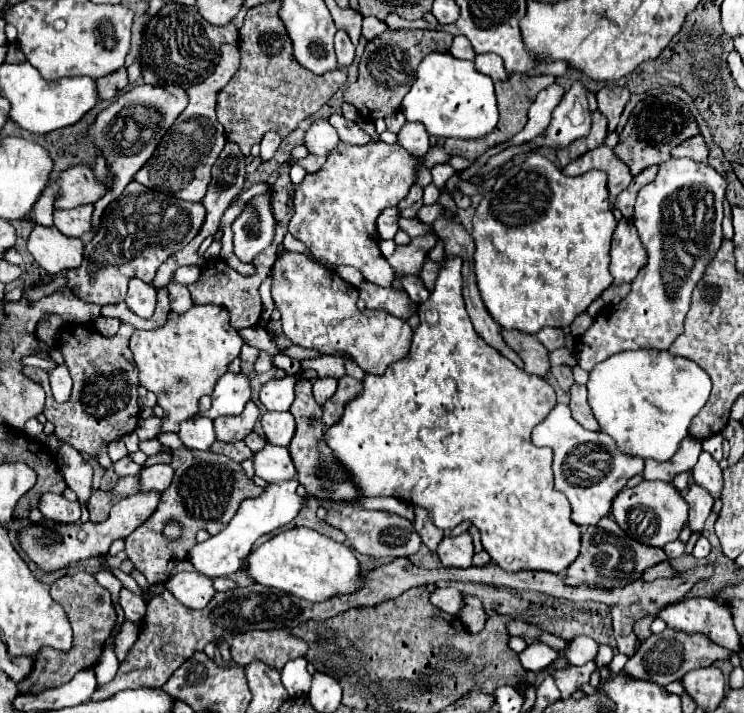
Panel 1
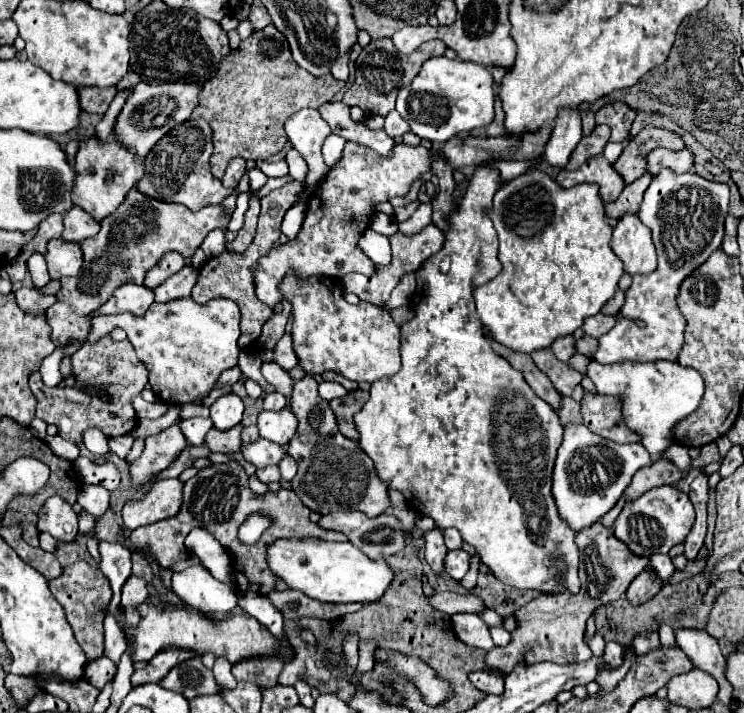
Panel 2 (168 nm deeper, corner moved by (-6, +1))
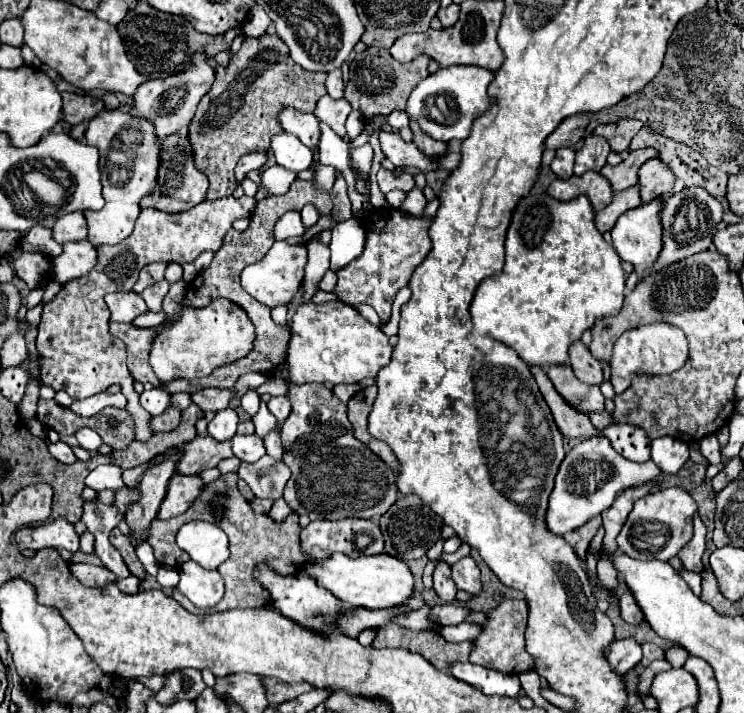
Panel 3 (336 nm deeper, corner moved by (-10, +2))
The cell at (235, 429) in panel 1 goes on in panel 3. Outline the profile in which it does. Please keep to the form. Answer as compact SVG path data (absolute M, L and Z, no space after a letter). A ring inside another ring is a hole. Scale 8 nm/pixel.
M197 436L195 440L183 446L183 456L177 464L177 472L181 474L199 474L205 468L217 466L219 460L233 456L231 440L215 440L211 436Z

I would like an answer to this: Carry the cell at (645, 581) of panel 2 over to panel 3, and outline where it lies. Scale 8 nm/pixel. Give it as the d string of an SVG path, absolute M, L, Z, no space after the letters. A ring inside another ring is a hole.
M629 590L619 596L619 608L621 608L623 620L629 622L629 624L639 624L639 622L645 620L645 618L643 618L643 612L641 612L641 608L639 608L639 604L635 602L635 596L633 596Z

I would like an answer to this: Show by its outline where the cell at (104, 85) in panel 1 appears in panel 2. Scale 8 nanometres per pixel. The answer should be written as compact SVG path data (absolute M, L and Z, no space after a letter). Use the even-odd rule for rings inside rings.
M83 87L79 89L79 103L81 109L85 113L97 113L103 115L109 107L109 103L113 101L117 89L115 87L107 87L107 89L99 89L99 87Z

